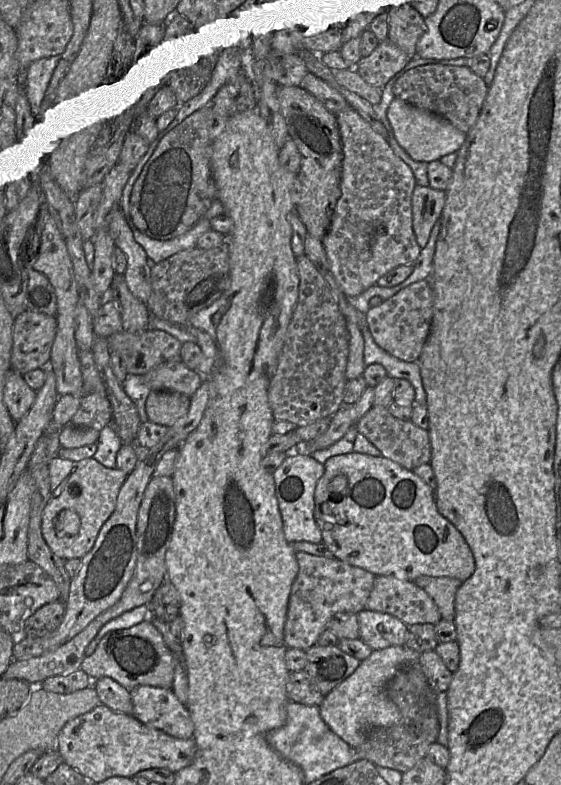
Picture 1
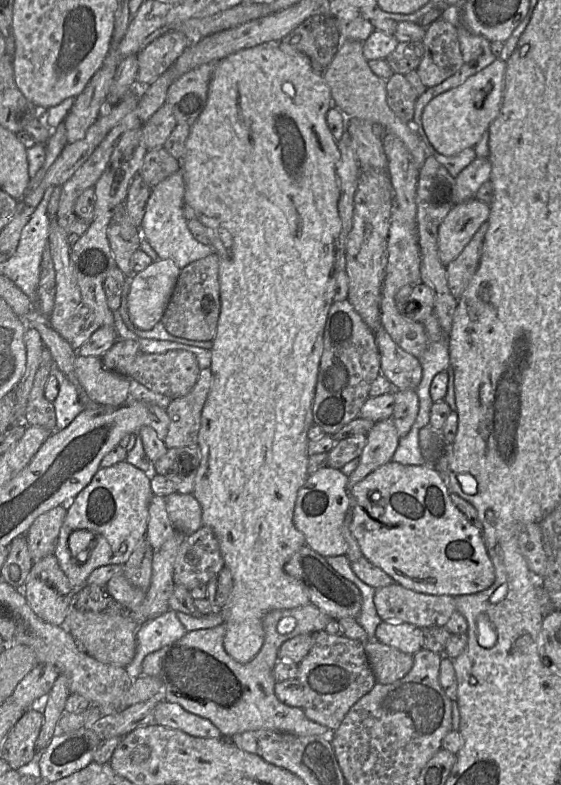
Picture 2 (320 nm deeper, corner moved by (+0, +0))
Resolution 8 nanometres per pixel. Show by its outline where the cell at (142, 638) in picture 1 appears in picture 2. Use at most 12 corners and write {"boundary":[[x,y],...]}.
{"boundary":[[316,606],[268,612],[247,663],[226,625],[188,631],[143,659],[162,698],[224,738],[330,735],[275,695],[280,646],[324,631]]}

